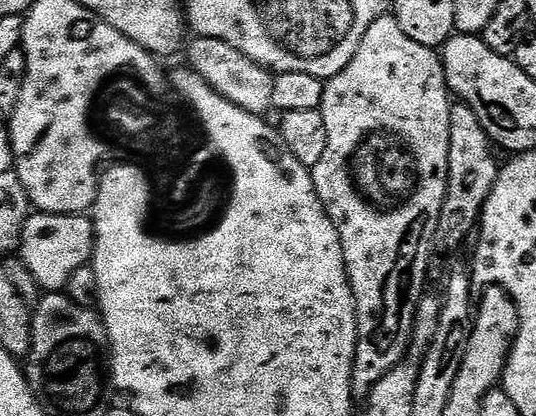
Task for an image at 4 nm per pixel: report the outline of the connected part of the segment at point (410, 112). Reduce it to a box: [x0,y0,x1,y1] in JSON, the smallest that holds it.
[312,16,451,400]

